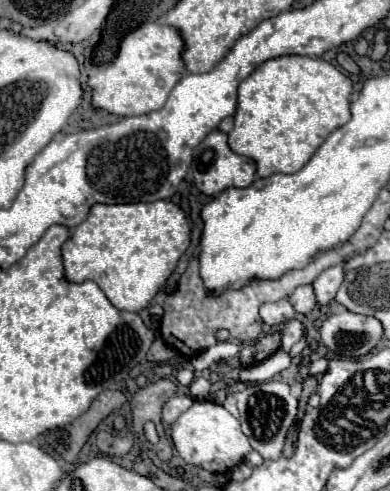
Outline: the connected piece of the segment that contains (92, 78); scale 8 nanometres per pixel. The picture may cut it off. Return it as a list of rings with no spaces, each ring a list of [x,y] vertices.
[[[145,23],[131,31],[119,45],[115,61],[93,66],[89,73],[89,85],[93,87],[93,105],[113,115],[145,115],[165,105],[173,85],[187,73],[183,63],[185,41],[177,27],[161,23]]]

